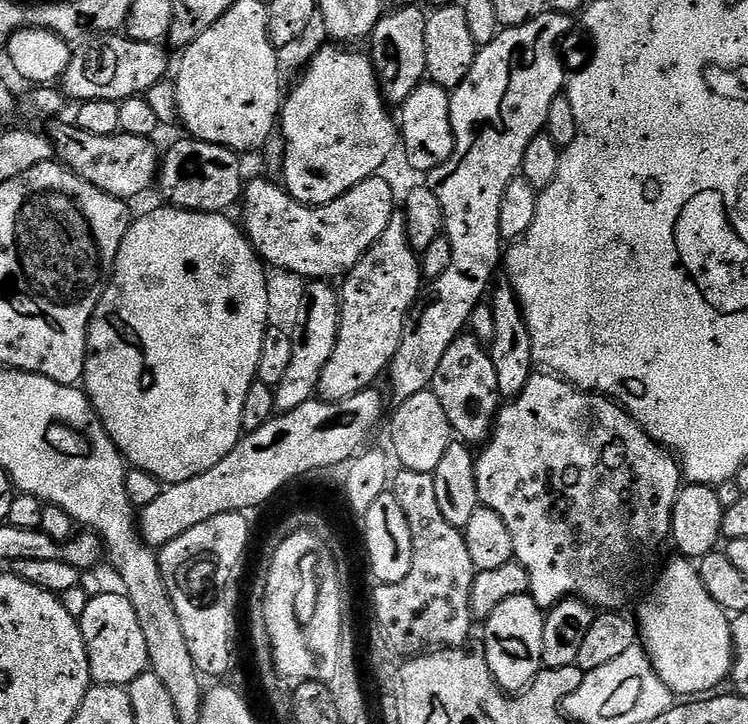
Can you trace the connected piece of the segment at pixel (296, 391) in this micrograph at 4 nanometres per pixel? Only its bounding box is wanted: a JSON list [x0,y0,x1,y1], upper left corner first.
[273,281,340,412]

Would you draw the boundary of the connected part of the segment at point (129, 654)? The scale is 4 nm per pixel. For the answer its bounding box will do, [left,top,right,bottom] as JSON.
[78,590,149,686]

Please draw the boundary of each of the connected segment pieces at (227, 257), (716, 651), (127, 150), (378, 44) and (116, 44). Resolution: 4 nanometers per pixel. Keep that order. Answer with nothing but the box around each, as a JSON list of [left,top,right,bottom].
[[82,207,270,486],[638,558,732,698],[46,122,162,202],[370,6,428,106],[60,34,169,104]]

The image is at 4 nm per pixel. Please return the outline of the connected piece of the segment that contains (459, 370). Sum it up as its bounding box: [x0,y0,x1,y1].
[430,334,502,446]

